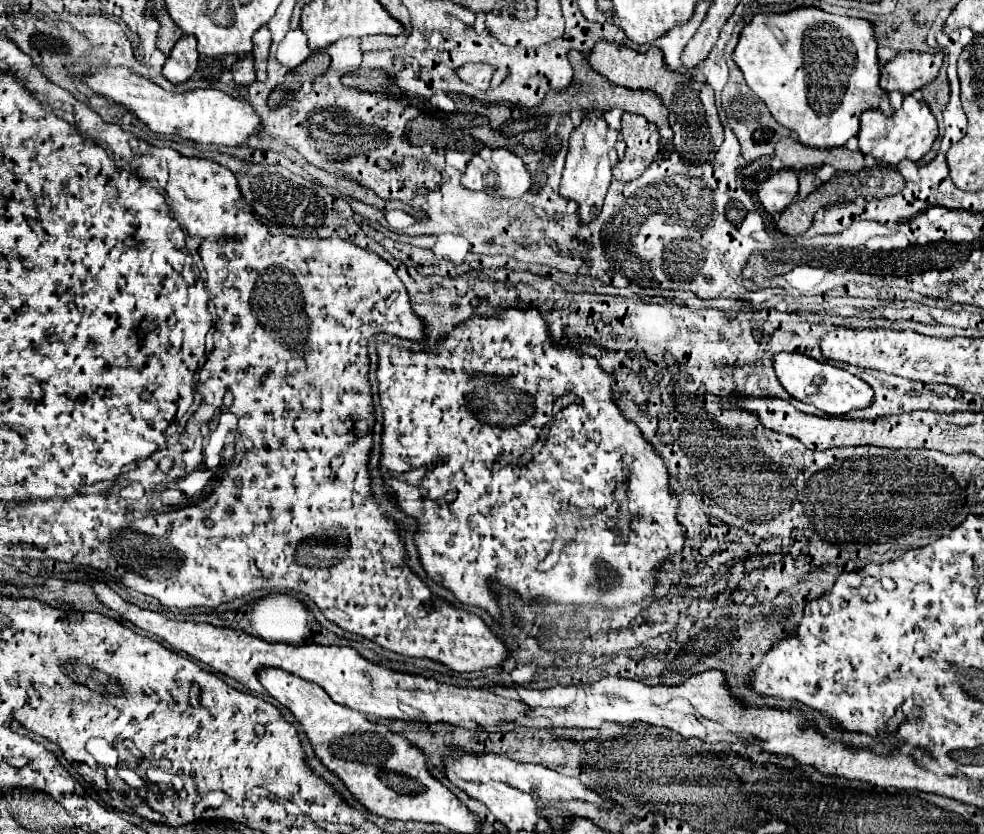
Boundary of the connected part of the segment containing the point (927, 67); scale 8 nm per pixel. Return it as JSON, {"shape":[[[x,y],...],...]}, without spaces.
{"shape":[[[906,52],[896,54],[882,70],[880,70],[880,88],[884,92],[898,90],[900,94],[908,96],[914,90],[924,88],[930,84],[942,66],[944,54],[920,54],[920,52]]]}

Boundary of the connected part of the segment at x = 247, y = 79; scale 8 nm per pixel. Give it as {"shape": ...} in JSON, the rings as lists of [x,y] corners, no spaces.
{"shape":[[[252,58],[238,60],[238,62],[232,66],[232,74],[234,74],[234,82],[236,82],[236,84],[242,84],[242,86],[252,84],[252,82],[256,80],[256,72],[254,72]]]}

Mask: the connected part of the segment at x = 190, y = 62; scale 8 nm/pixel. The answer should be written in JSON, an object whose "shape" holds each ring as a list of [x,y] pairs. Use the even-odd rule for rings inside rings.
{"shape":[[[182,36],[172,52],[168,54],[168,60],[164,64],[164,76],[172,84],[182,84],[186,82],[198,67],[197,40],[192,36]]]}

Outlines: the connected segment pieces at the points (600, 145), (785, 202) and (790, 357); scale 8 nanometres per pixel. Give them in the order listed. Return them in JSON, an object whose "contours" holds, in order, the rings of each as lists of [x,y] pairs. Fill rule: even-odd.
{"contours":[[[[588,112],[582,124],[570,136],[570,150],[566,156],[566,166],[562,172],[560,182],[560,196],[566,200],[574,200],[580,212],[580,224],[592,222],[604,204],[606,190],[613,178],[612,168],[619,162],[619,157],[614,148],[618,138],[616,130],[610,130],[602,116]]],[[[794,170],[774,172],[768,180],[764,180],[758,188],[758,198],[766,210],[774,210],[770,214],[778,214],[778,208],[788,208],[798,194],[798,174]]],[[[780,352],[774,356],[774,370],[776,376],[780,380],[780,384],[786,388],[786,392],[790,396],[794,396],[800,402],[812,404],[816,408],[820,408],[826,414],[832,416],[842,416],[850,410],[856,408],[866,408],[874,402],[874,390],[860,380],[858,376],[852,376],[850,372],[830,366],[826,362],[818,362],[814,358],[808,358],[804,354],[796,354],[796,352]]]]}

